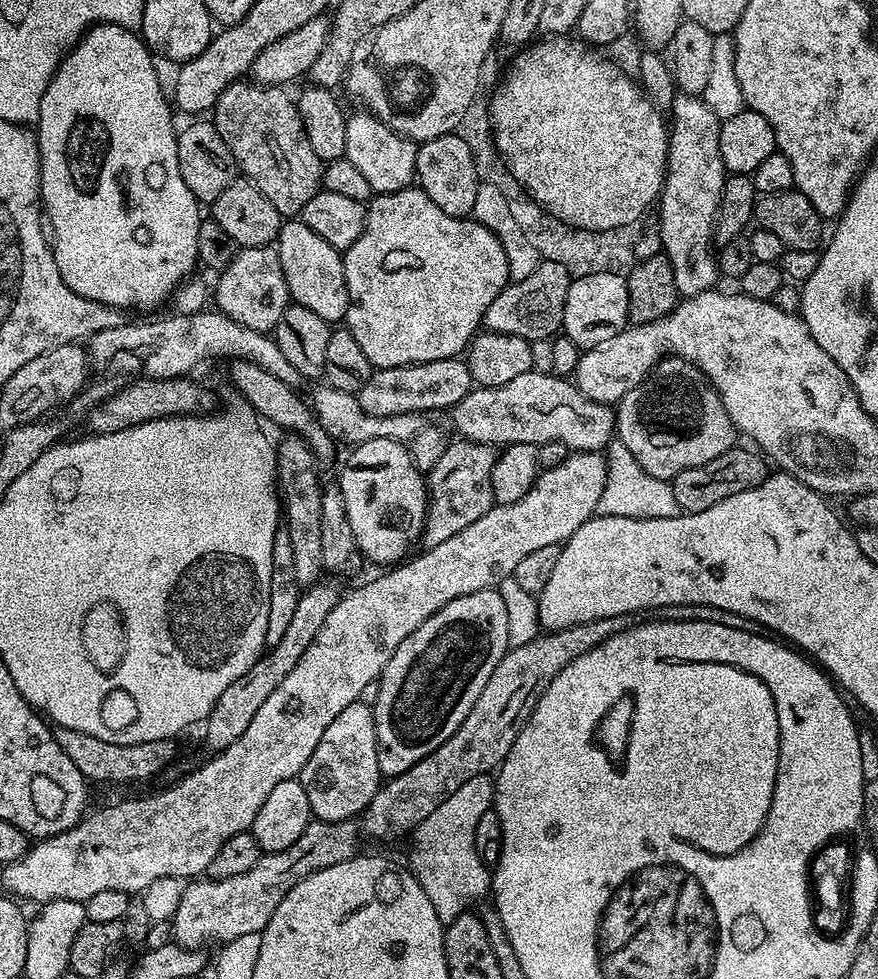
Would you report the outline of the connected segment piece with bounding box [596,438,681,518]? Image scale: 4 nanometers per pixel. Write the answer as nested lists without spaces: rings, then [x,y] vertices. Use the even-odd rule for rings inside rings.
[[[618,438],[608,445],[606,459],[606,486],[602,490],[602,498],[598,498],[596,515],[622,518],[674,518],[681,515],[671,483],[654,478],[654,474],[646,474],[646,470],[638,466],[634,454],[630,454],[630,450],[626,450]]]

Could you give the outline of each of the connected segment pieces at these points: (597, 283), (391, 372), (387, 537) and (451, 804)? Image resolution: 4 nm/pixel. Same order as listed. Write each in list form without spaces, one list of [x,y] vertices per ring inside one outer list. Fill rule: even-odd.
[[[604,272],[596,274],[586,274],[585,277],[573,279],[568,287],[566,302],[564,303],[564,323],[562,325],[563,335],[568,336],[570,342],[574,342],[581,350],[602,346],[610,342],[625,328],[629,327],[628,319],[628,281],[619,272]]]
[[[451,356],[438,362],[425,364],[408,364],[404,368],[378,368],[372,376],[360,387],[358,399],[366,414],[389,416],[390,414],[410,414],[419,412],[427,414],[433,408],[440,412],[450,410],[466,394],[472,391],[474,385],[467,363],[463,359]]]
[[[374,438],[370,442],[355,445],[349,452],[352,453],[340,472],[338,483],[342,490],[342,498],[348,500],[346,514],[350,518],[350,527],[354,529],[354,538],[360,547],[361,557],[365,561],[373,560],[376,564],[384,564],[380,566],[395,565],[413,551],[412,543],[415,540],[417,543],[424,531],[424,515],[428,512],[428,485],[425,473],[412,461],[411,451],[398,440]]]
[[[491,775],[475,776],[470,782],[462,782],[450,798],[430,814],[417,826],[412,840],[411,871],[420,881],[422,890],[426,890],[426,898],[434,902],[434,910],[442,921],[452,920],[465,911],[471,900],[480,900],[489,895],[492,887],[492,872],[489,865],[478,858],[478,850],[474,846],[474,830],[478,826],[478,818],[482,814],[493,811],[494,780]]]

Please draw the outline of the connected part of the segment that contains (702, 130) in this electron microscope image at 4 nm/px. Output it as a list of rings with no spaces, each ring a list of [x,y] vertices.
[[[677,94],[674,98],[668,134],[668,170],[664,173],[664,187],[658,197],[658,223],[663,255],[674,270],[677,293],[684,298],[717,287],[718,256],[714,251],[714,233],[726,179],[722,154],[718,150],[721,123],[700,96]]]

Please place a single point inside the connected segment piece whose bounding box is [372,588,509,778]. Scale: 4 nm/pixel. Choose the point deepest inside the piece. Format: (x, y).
(432, 681)

